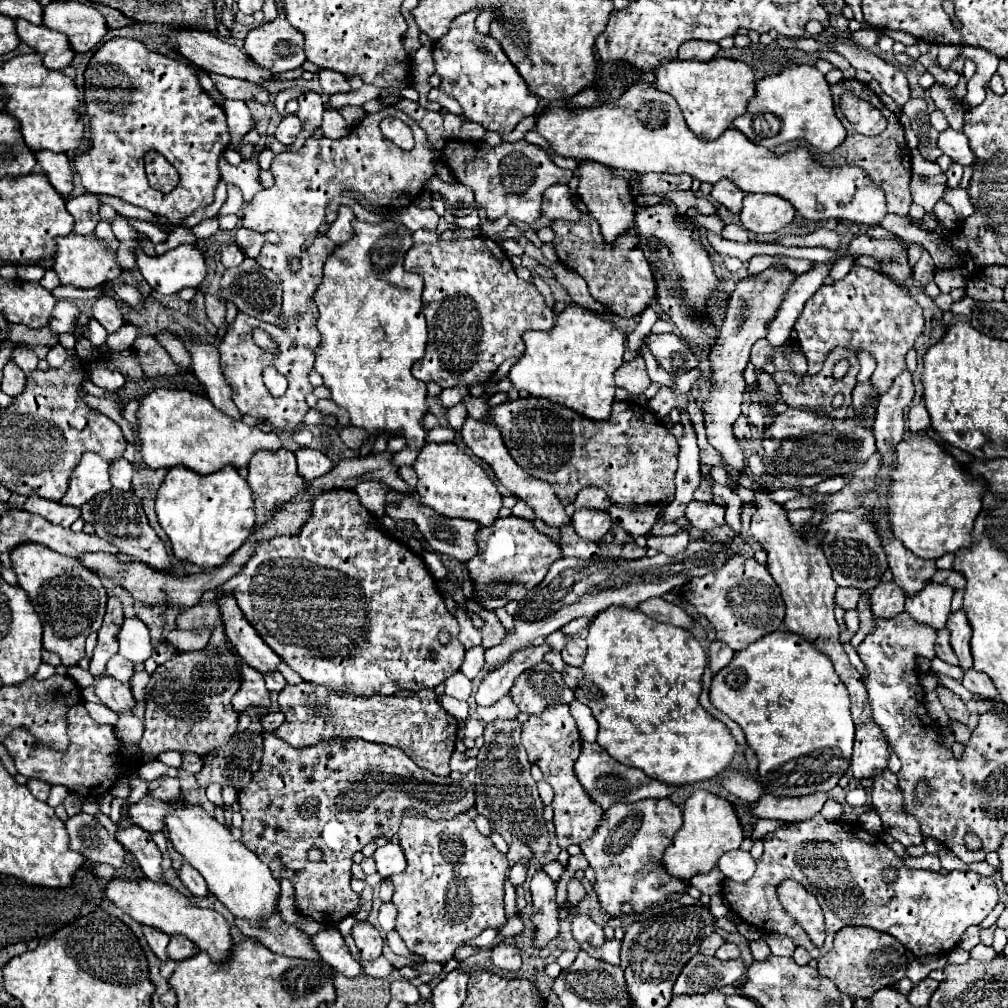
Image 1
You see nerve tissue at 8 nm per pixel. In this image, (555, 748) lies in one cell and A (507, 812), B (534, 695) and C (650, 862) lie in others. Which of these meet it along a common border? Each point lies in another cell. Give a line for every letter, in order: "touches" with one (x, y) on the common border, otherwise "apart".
A: touches (523, 745)
B: touches (549, 706)
C: touches (595, 830)

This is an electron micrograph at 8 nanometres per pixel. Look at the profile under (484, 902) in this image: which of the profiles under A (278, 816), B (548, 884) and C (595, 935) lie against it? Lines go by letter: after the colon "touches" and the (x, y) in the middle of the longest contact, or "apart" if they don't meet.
A: touches (429, 816)
B: apart
C: apart

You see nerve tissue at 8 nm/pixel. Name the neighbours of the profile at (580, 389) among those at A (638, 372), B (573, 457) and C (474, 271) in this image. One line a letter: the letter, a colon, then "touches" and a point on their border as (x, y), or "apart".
A: touches (614, 373)
B: touches (572, 409)
C: touches (536, 330)

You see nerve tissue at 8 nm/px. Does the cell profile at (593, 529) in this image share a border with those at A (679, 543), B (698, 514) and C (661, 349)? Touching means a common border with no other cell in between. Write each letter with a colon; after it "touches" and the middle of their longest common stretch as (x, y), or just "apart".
A: apart
B: apart
C: apart

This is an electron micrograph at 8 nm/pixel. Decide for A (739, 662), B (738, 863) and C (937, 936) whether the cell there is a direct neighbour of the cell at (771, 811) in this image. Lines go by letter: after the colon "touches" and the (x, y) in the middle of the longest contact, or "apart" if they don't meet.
A: touches (793, 796)
B: apart
C: touches (804, 819)

